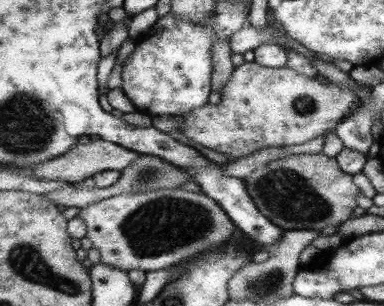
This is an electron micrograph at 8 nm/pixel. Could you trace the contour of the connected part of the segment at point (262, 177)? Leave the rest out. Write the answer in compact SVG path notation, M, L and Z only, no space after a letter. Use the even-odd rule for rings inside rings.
M324 153L293 154L286 158L273 160L261 165L250 176L246 177L249 193L258 203L259 209L272 219L279 227L286 230L317 230L327 229L329 225L341 227L353 219L353 209L359 205L357 198L361 189L355 184L353 174L346 172L334 158Z

